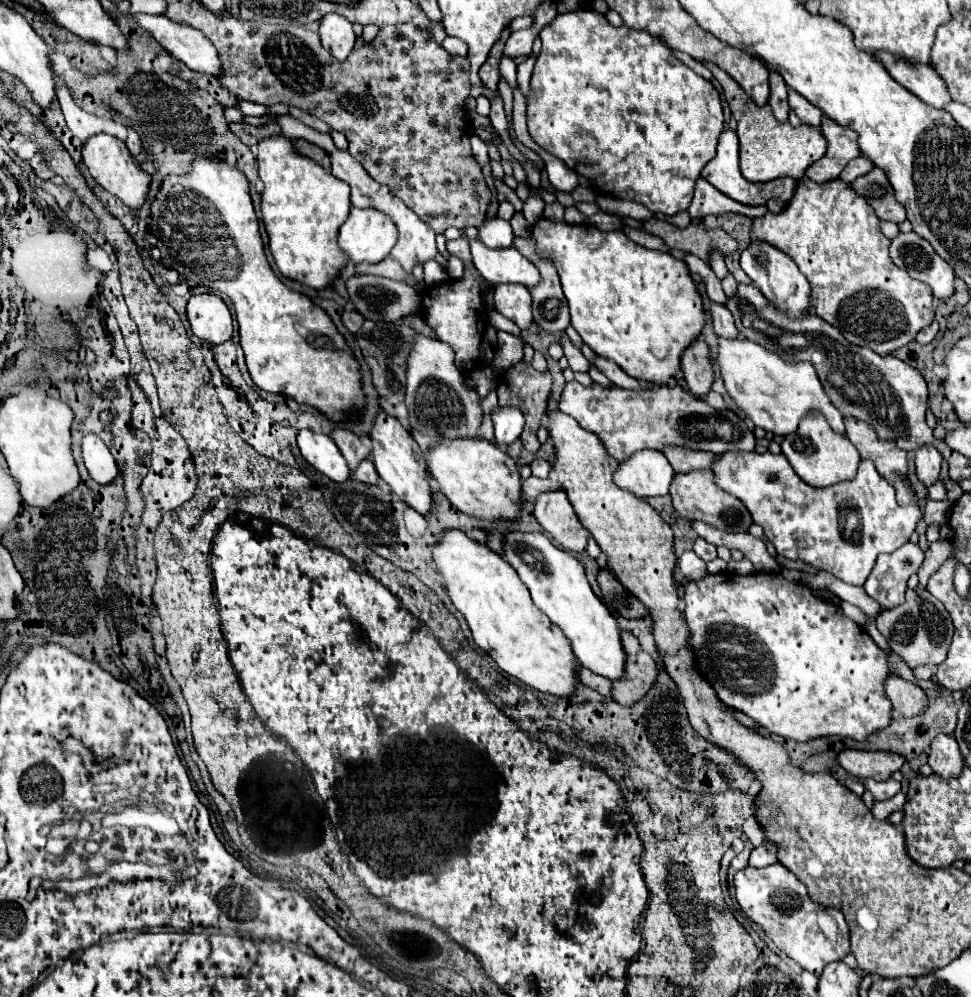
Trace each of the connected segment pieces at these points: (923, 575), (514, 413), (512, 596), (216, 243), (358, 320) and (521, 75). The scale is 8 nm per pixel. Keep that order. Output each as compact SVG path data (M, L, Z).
M939 540L932 543L925 552L924 561L917 572L919 578L919 586L926 587L928 580L934 574L944 561L952 554L953 546L949 541Z
M501 408L493 414L493 422L495 422L495 442L499 446L509 446L519 438L525 418L517 408Z
M455 528L443 530L431 550L437 572L445 582L445 592L453 606L465 616L475 644L487 652L503 672L515 676L523 684L555 696L571 694L579 682L571 644L563 632L535 608L517 572L507 566L497 552L489 550L487 544L471 540L465 532Z
M197 156L191 162L191 172L165 176L151 204L149 232L159 240L157 250L161 252L161 260L167 260L167 264L185 280L219 290L231 298L237 314L241 348L255 386L267 392L287 394L299 404L317 408L335 422L357 416L355 410L363 404L359 364L325 310L315 306L307 296L287 288L271 270L259 236L259 222L251 204L249 182L237 166L227 166L227 162L219 158Z
M353 310L353 312L343 312L343 324L345 324L345 328L349 330L349 332L357 332L359 328L361 328L361 324L363 324L363 316L357 312L357 310Z
M527 56L527 60L525 60L523 64L517 66L517 84L519 84L519 88L521 88L521 92L523 92L525 98L527 98L529 92L531 92L531 84L529 84L529 80L531 80L533 64L535 64L535 56Z

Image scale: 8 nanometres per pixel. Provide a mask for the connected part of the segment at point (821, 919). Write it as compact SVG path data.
M771 864L767 868L747 866L737 872L735 898L741 910L765 930L781 952L815 976L819 976L829 962L849 954L849 928L843 914L839 910L821 910L821 906L807 896L807 890L799 884L797 876L781 864Z

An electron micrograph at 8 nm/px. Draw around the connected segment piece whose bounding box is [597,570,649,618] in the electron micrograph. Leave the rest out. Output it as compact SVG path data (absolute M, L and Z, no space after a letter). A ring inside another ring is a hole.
M601 570L597 574L597 582L601 586L605 602L609 602L611 608L615 612L619 612L623 618L645 618L645 616L649 616L643 602L637 596L631 596L631 592L627 592L623 588L623 584L619 584L619 580L609 570Z

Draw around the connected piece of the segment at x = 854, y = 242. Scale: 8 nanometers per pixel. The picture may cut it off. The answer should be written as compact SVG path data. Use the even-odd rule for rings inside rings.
M807 176L797 180L795 196L781 214L765 214L753 220L751 240L767 242L795 260L811 282L815 314L839 328L857 346L867 346L881 356L915 340L917 332L931 324L931 288L913 280L891 264L889 240L879 228L875 210L841 178L817 184Z

